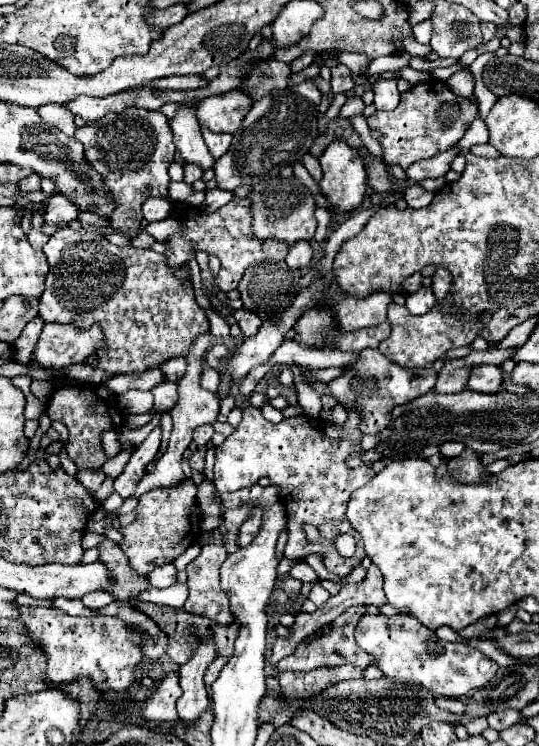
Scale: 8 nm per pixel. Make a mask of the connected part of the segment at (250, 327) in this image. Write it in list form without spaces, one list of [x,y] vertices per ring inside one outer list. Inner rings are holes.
[[[245,308],[241,310],[233,310],[233,318],[237,320],[239,328],[243,330],[243,336],[253,336],[259,330],[261,318],[255,312],[247,312]]]

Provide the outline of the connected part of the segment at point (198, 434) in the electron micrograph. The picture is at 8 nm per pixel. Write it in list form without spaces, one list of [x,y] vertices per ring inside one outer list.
[[[203,424],[199,428],[195,428],[193,432],[193,442],[197,446],[207,446],[211,442],[211,436],[213,436],[213,426],[211,424]]]

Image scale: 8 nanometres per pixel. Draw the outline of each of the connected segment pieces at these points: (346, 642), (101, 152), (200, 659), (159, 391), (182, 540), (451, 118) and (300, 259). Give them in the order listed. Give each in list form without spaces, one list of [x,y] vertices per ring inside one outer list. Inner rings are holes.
[[[355,606],[343,612],[337,620],[327,624],[323,630],[305,638],[289,658],[283,658],[279,662],[279,670],[281,672],[283,670],[313,670],[319,666],[341,666],[341,664],[353,664],[359,668],[371,666],[371,656],[367,656],[367,652],[363,652],[353,640],[353,630],[363,614],[365,614],[365,606]]]
[[[125,108],[119,114],[103,116],[95,124],[77,128],[75,138],[85,144],[87,162],[101,172],[117,202],[111,226],[125,232],[143,226],[141,206],[149,196],[167,196],[167,168],[175,160],[173,134],[167,132],[167,116],[143,108]]]
[[[211,640],[195,642],[195,656],[179,670],[183,696],[177,700],[177,712],[183,724],[193,724],[209,708],[203,674],[215,656],[215,644],[211,644]]]
[[[161,382],[151,392],[155,396],[155,404],[151,408],[151,414],[159,414],[159,412],[171,410],[171,404],[175,404],[175,396],[177,396],[175,382]]]
[[[191,478],[181,480],[169,488],[155,488],[139,498],[139,516],[133,524],[123,526],[123,542],[121,550],[131,560],[131,566],[145,576],[153,572],[155,566],[171,564],[177,556],[181,556],[191,544],[195,544],[201,536],[201,508],[197,500],[197,484]]]
[[[431,78],[403,92],[401,102],[393,112],[375,112],[371,118],[367,118],[367,124],[369,128],[377,128],[383,132],[383,138],[379,142],[385,152],[385,162],[409,168],[417,160],[433,158],[453,148],[463,138],[465,130],[475,120],[475,116],[475,98],[461,98],[451,92],[445,82]]]
[[[303,242],[303,244],[295,244],[289,248],[285,262],[291,270],[305,270],[309,266],[311,258],[313,258],[313,250],[311,250],[309,242]]]

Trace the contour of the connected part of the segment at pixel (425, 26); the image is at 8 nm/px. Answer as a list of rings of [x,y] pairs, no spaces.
[[[425,20],[425,22],[417,24],[417,26],[413,28],[413,36],[415,36],[415,40],[417,40],[419,44],[429,44],[429,38],[431,38],[431,22]]]

